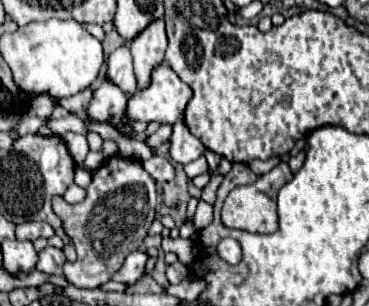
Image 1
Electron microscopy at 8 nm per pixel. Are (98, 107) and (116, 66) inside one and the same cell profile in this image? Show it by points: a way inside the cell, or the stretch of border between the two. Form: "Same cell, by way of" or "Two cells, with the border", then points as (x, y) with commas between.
Two cells, with the border (106, 79), (109, 82), (111, 82), (111, 84), (115, 84), (115, 86), (118, 86), (128, 97)

